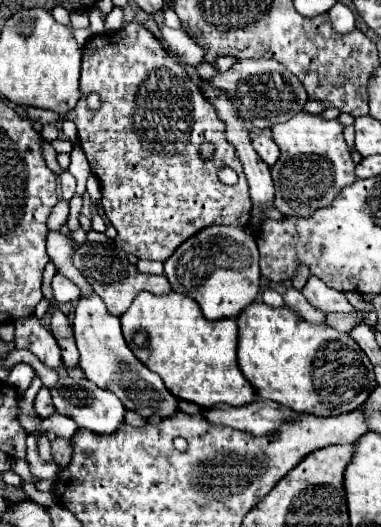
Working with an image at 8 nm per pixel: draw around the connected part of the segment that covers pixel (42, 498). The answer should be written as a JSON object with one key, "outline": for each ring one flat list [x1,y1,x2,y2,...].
{"outline":[[22,481,21,486,29,498,35,502,38,502,39,504,42,504,43,506,50,507,57,503,54,498,54,494,51,492,41,492,36,489,34,484,24,481]]}

